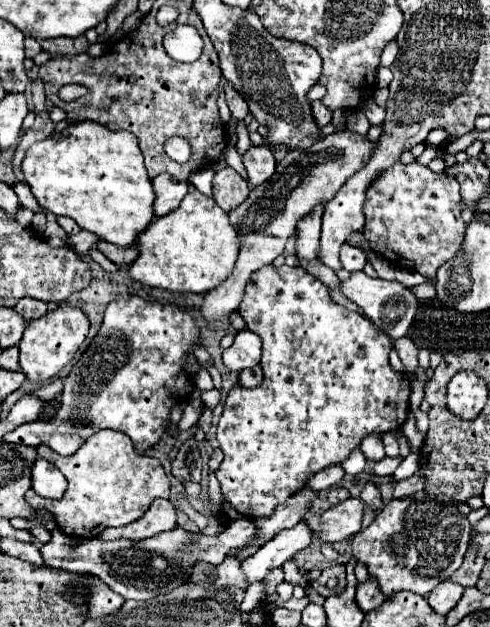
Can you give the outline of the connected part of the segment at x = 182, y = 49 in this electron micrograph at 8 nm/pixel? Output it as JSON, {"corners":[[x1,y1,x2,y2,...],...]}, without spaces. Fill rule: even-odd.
{"corners":[[178,25,164,37,164,49,176,61,196,61,202,53,202,37,194,27]]}

